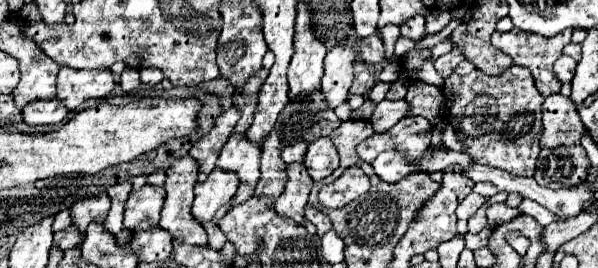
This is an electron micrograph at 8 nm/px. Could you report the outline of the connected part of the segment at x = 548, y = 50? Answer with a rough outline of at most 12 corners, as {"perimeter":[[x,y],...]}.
{"perimeter":[[520,29],[492,35],[492,45],[528,67],[544,97],[560,93],[552,63],[572,29],[554,37]]}

